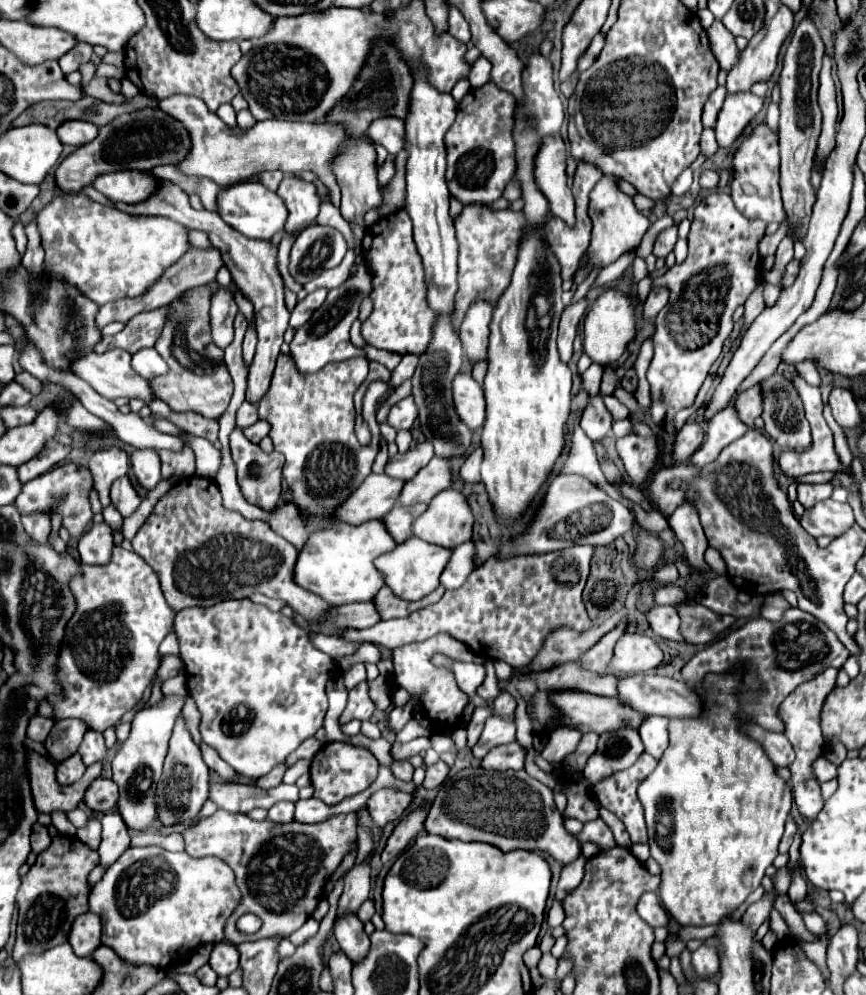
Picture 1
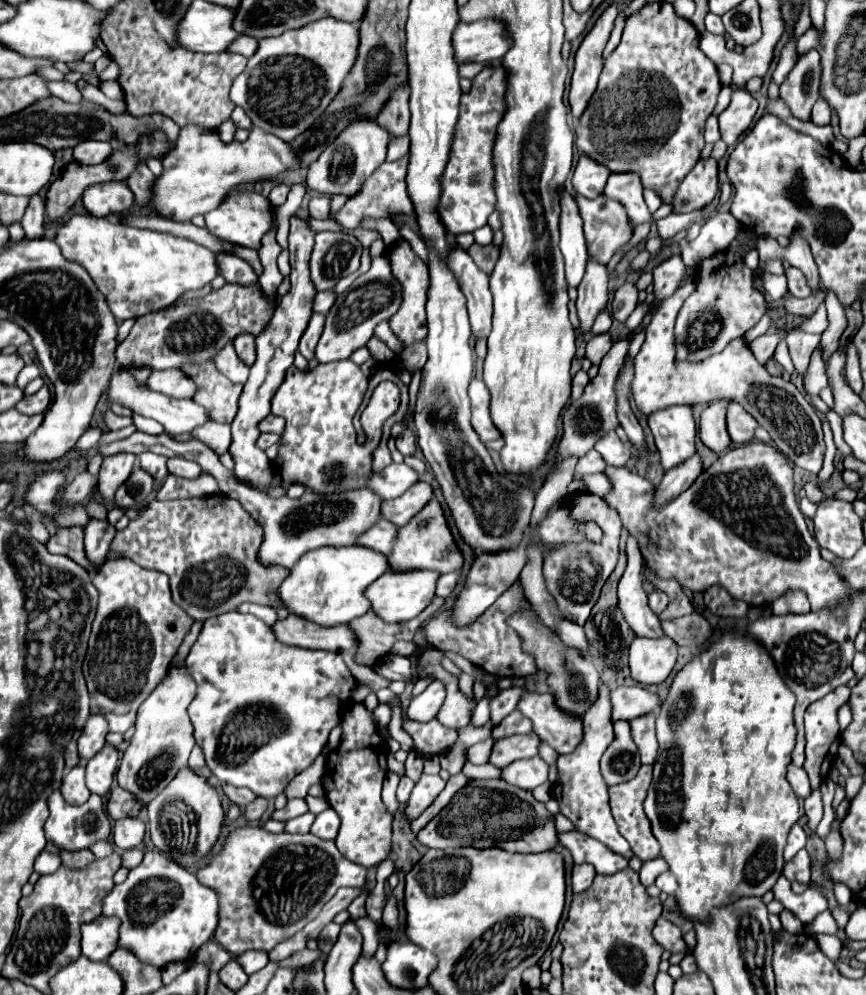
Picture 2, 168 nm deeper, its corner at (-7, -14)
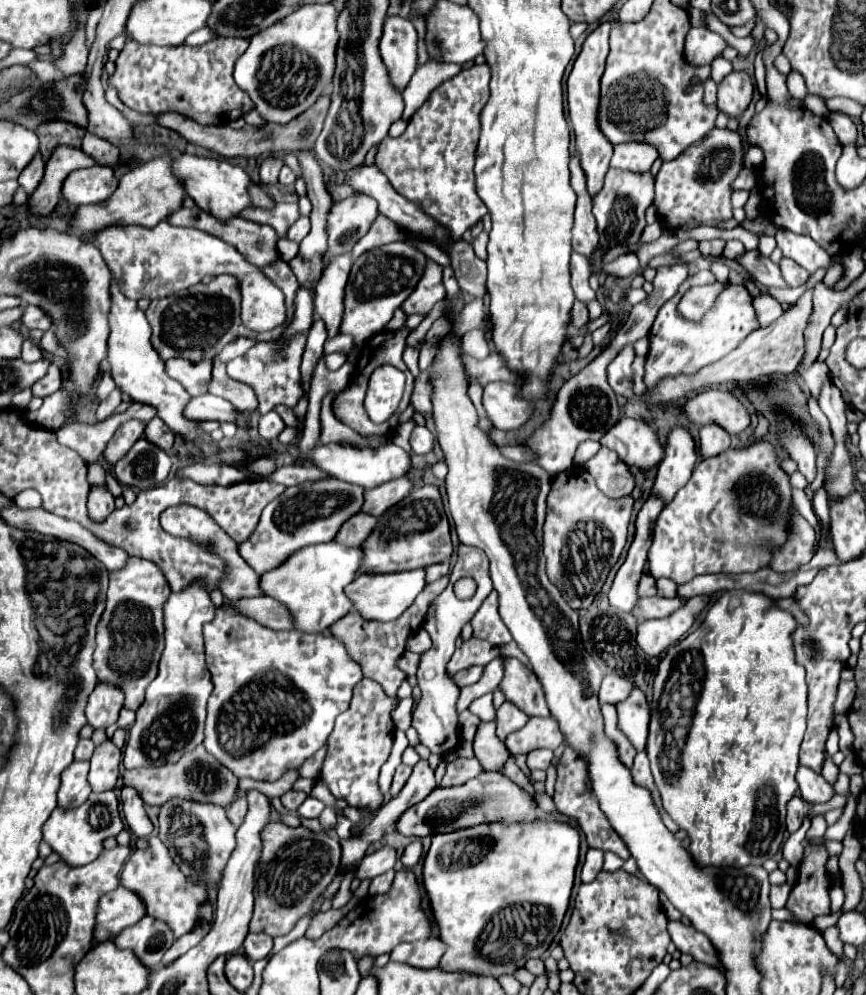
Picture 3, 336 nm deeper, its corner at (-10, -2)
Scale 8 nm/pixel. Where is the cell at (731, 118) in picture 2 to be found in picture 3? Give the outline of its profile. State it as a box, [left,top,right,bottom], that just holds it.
[717,71,753,117]

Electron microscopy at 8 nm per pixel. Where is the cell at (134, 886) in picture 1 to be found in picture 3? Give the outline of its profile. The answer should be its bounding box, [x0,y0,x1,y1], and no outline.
[121,835,207,937]

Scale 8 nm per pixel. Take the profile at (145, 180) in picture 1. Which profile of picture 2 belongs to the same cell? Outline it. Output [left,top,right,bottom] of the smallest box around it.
[82,181,134,217]

